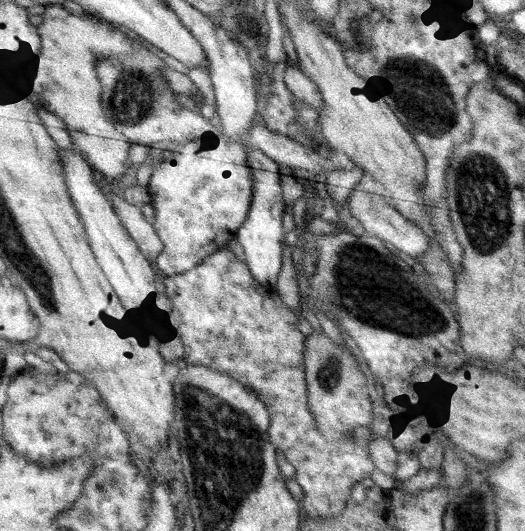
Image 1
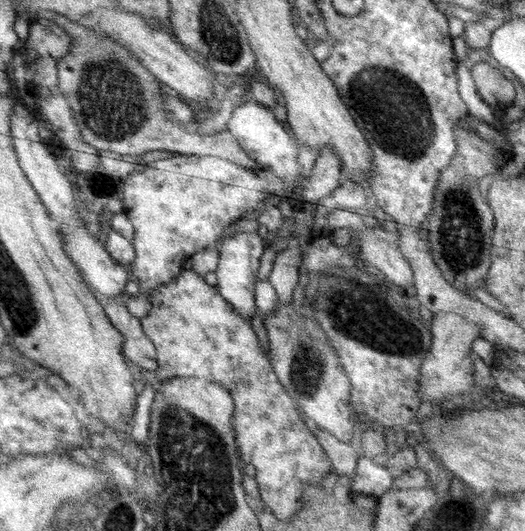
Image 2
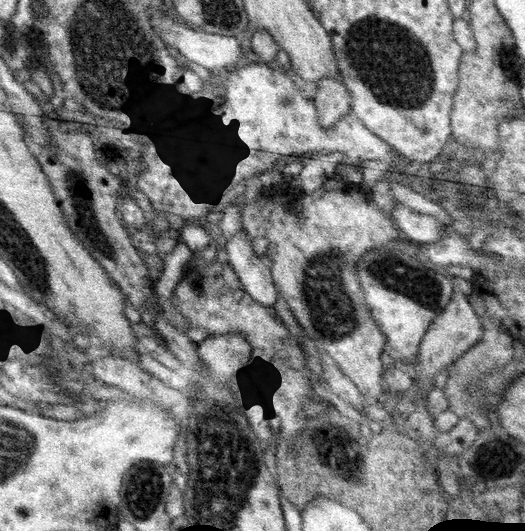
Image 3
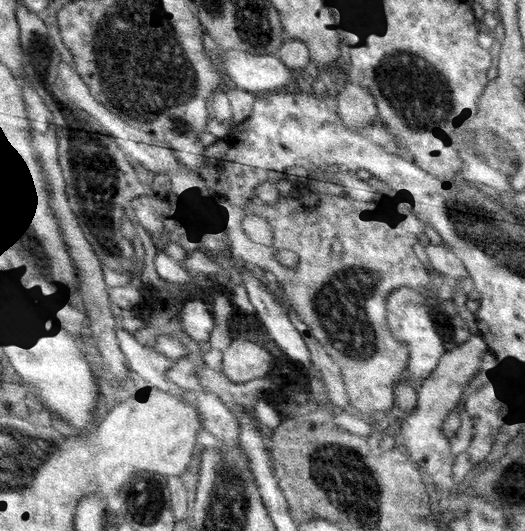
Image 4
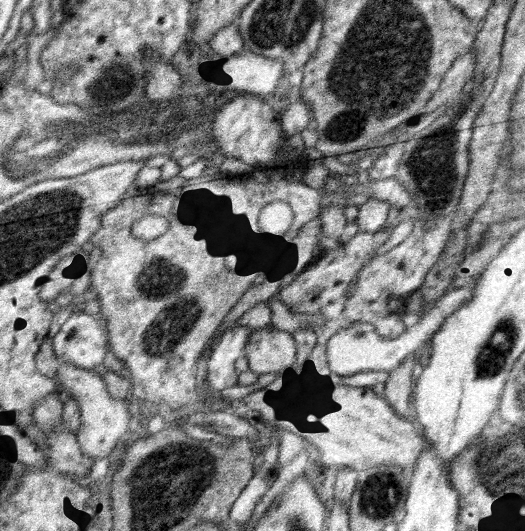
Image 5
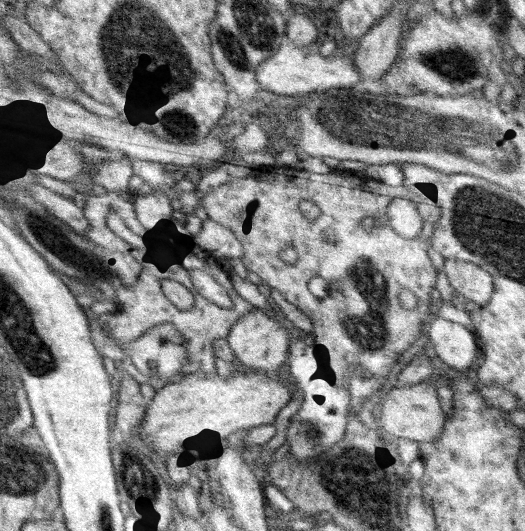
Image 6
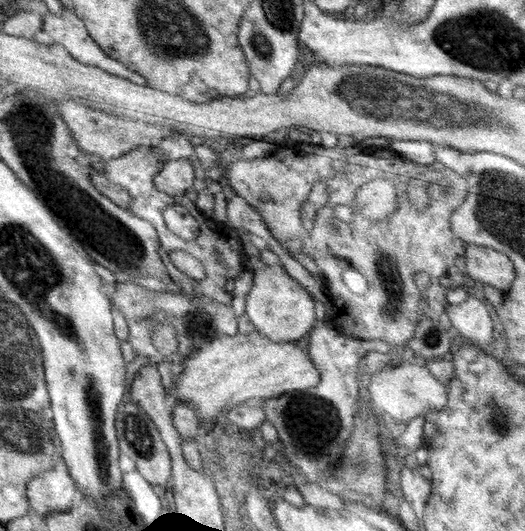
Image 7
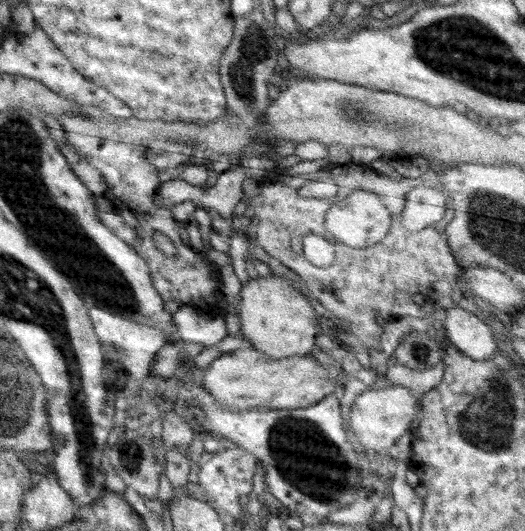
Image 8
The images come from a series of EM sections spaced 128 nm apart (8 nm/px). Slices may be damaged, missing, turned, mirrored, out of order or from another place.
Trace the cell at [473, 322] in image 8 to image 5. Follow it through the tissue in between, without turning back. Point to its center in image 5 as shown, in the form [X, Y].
[81, 341]

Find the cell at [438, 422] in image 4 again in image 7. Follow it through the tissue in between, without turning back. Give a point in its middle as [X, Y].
[401, 393]

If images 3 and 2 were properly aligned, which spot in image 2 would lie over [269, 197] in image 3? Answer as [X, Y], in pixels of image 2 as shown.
[260, 237]

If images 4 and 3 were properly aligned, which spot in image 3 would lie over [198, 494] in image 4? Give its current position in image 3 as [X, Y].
[196, 476]

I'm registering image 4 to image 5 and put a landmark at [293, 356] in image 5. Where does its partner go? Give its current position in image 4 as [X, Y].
[230, 354]

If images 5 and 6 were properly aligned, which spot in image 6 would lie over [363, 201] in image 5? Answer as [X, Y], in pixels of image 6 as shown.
[161, 201]

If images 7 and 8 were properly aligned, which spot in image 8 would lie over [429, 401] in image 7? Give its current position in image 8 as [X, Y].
[420, 419]

